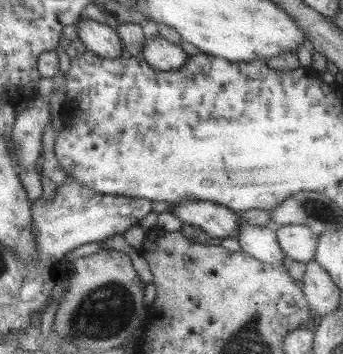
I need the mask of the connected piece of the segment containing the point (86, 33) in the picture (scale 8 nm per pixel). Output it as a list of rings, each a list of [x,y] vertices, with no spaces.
[[[90,18],[78,19],[75,22],[78,38],[84,43],[87,50],[102,58],[118,58],[126,56],[119,34],[110,25],[102,24]]]

